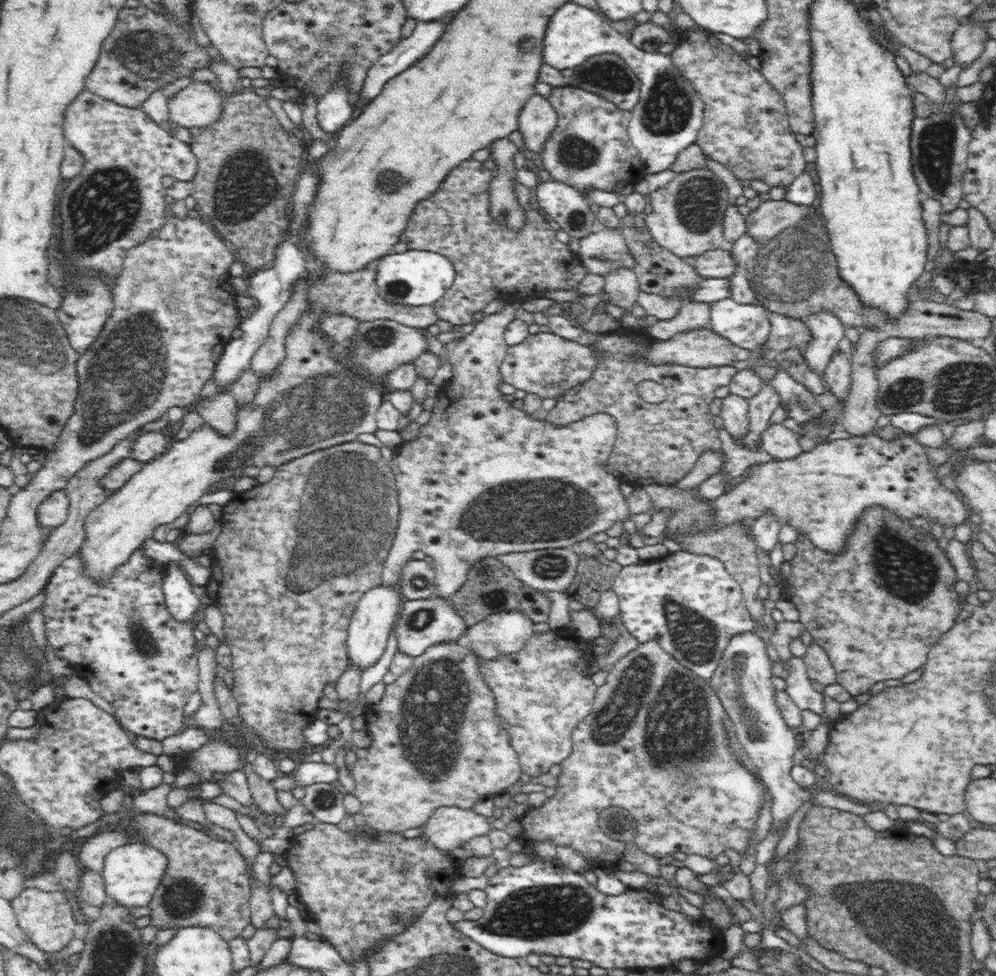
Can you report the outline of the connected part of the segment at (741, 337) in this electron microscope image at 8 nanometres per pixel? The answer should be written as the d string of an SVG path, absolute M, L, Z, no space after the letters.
M731 296L710 304L710 324L706 329L754 354L766 353L765 364L777 366L772 353L758 344L770 334L770 310L764 304L737 303Z

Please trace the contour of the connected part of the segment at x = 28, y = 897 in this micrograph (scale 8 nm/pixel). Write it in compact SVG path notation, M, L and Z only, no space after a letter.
M25 887L16 898L11 900L11 905L20 928L44 953L52 954L62 950L74 938L74 925L77 923L78 911L61 891L48 891L45 887Z

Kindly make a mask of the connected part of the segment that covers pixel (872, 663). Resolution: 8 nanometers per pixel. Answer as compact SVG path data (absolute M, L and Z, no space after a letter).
M869 507L868 510L862 512L860 520L857 520L857 527L850 532L849 539L846 540L846 546L840 552L828 552L815 548L806 535L800 535L796 540L796 555L791 560L791 575L784 587L784 595L787 600L792 601L799 612L799 620L804 628L813 636L813 641L817 642L826 652L831 660L831 664L836 671L836 682L845 687L851 696L858 696L870 691L870 688L876 682L883 680L896 680L906 676L908 672L914 672L924 667L927 662L928 652L935 646L935 642L947 633L956 623L954 620L958 618L958 614L964 608L970 608L967 598L962 599L955 591L954 582L957 582L957 576L954 574L954 568L950 566L948 558L944 556L944 552L938 548L937 540L932 540L928 534L924 534L926 540L916 540L914 536L918 528L906 526L899 515L894 515L884 507Z

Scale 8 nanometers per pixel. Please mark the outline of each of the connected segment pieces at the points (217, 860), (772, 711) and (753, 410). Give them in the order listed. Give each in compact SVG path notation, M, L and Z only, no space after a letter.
M131 812L122 814L119 826L128 830L131 842L144 843L160 850L168 858L165 876L161 879L152 900L148 903L148 926L156 926L156 930L180 930L180 927L204 926L214 929L228 941L240 935L251 922L249 896L252 894L252 882L256 874L252 874L252 866L248 866L248 858L240 855L240 850L232 842L220 841L200 826L189 826L188 822L174 822L171 817L164 818L164 813L150 814Z
M744 631L730 639L714 676L707 681L722 701L737 740L758 768L761 780L774 798L772 823L773 826L780 826L786 818L791 818L806 800L810 800L810 794L792 778L792 761L801 733L788 726L783 719L781 709L775 701L778 691L772 684L772 676L772 662L764 640L755 632Z
M764 384L756 394L748 399L749 431L744 437L746 446L754 446L760 440L762 432L768 428L768 420L776 406L781 403L777 390L770 384Z

